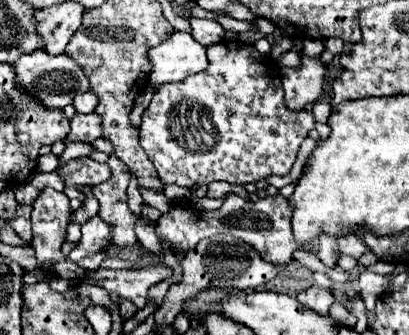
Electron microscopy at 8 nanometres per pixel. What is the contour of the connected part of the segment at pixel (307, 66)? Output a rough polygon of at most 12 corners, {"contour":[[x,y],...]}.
{"contour":[[302,56],[282,70],[284,102],[302,110],[322,98],[326,66]]}

